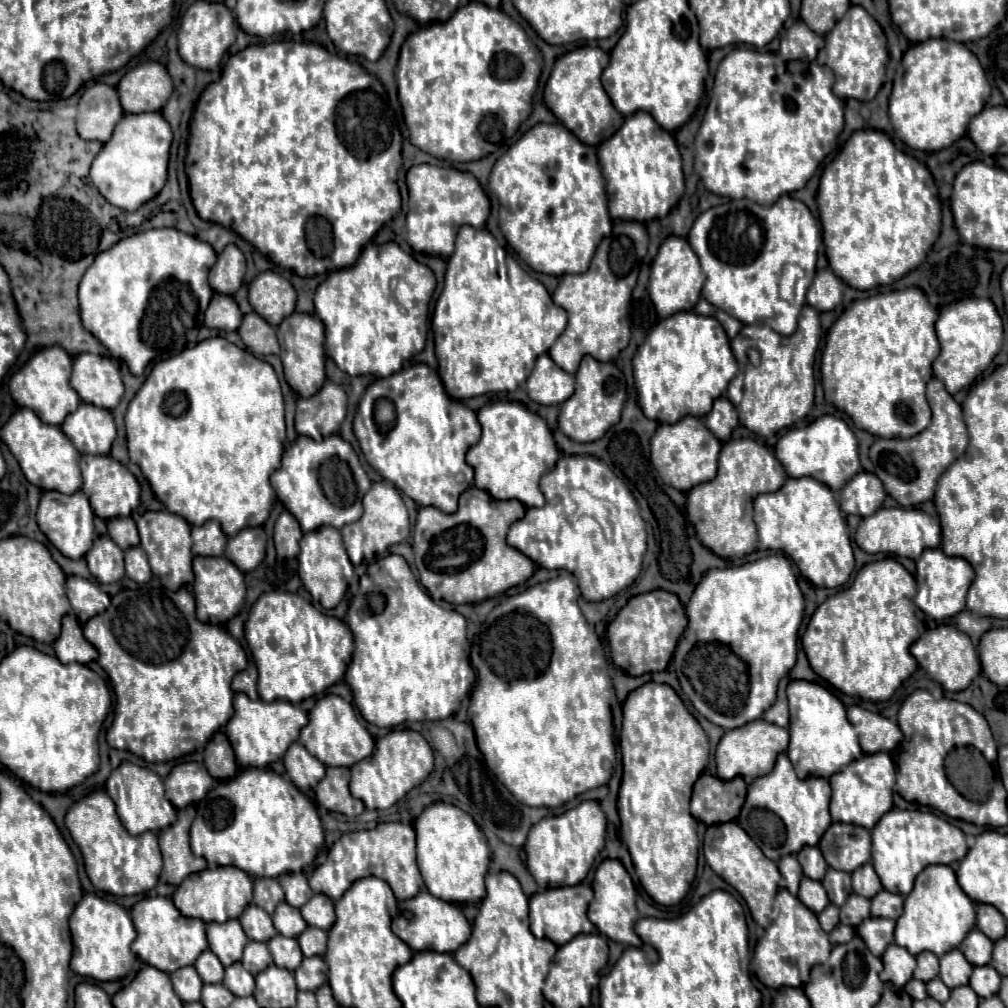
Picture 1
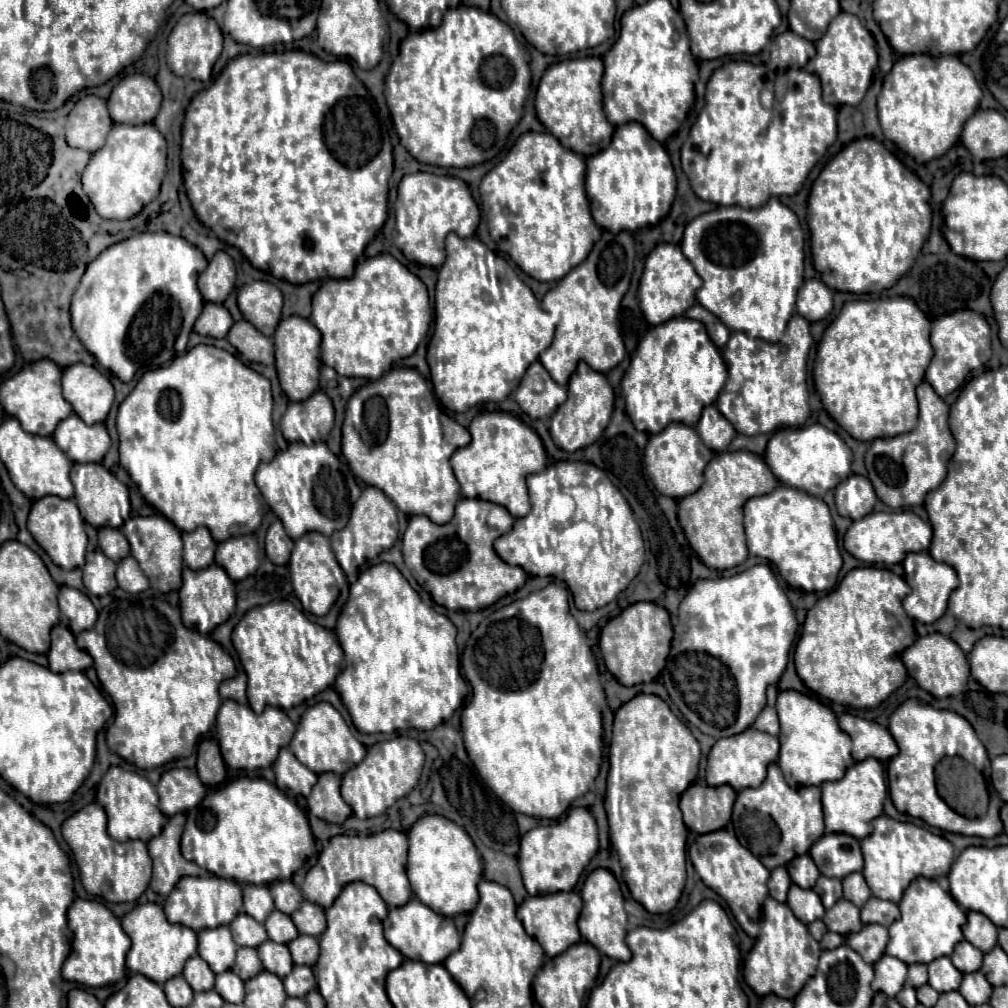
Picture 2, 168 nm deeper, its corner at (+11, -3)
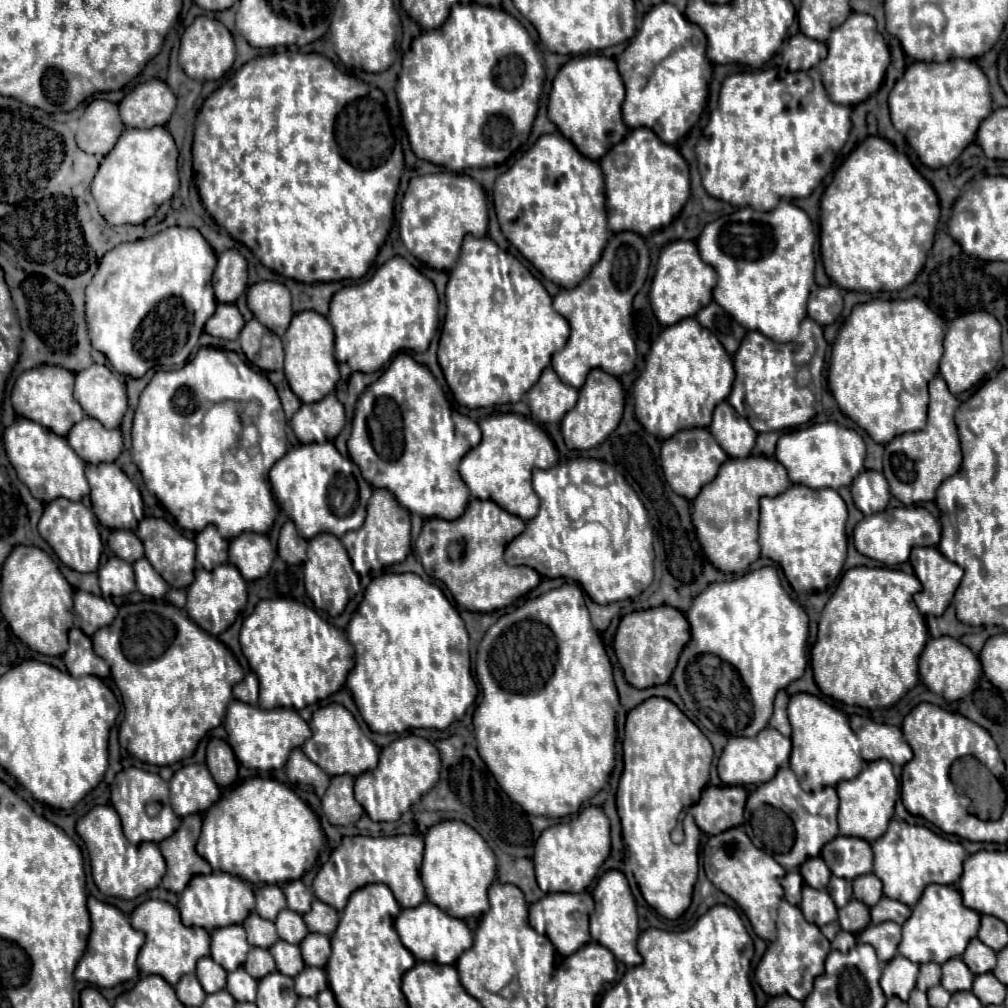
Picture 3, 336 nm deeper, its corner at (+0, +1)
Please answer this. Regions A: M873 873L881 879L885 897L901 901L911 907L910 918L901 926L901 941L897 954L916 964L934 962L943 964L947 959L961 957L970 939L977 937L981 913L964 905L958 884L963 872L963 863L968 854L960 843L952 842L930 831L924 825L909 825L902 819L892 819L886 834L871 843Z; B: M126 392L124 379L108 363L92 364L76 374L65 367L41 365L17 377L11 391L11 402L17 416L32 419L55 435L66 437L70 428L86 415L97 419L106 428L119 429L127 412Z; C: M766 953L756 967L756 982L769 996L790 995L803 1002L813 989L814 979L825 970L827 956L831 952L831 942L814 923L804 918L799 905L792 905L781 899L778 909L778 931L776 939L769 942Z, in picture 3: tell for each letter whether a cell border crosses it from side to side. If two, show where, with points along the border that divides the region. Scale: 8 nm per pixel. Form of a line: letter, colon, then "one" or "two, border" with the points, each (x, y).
A: two, border (957, 887), (949, 884), (931, 883), (922, 891), (912, 908)
B: two, border (75, 374), (72, 396), (86, 414)
C: one

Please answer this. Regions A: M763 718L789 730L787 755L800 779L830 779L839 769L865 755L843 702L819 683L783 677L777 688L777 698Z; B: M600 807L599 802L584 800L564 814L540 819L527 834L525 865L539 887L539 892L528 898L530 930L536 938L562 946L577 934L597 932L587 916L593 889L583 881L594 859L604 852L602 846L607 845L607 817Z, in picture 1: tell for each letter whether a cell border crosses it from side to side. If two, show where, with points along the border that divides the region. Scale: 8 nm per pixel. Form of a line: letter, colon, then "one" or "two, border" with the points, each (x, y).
A: two, border (790, 680), (784, 691), (788, 704), (788, 728)
B: two, border (582, 883), (580, 882), (572, 886), (550, 887), (539, 891)

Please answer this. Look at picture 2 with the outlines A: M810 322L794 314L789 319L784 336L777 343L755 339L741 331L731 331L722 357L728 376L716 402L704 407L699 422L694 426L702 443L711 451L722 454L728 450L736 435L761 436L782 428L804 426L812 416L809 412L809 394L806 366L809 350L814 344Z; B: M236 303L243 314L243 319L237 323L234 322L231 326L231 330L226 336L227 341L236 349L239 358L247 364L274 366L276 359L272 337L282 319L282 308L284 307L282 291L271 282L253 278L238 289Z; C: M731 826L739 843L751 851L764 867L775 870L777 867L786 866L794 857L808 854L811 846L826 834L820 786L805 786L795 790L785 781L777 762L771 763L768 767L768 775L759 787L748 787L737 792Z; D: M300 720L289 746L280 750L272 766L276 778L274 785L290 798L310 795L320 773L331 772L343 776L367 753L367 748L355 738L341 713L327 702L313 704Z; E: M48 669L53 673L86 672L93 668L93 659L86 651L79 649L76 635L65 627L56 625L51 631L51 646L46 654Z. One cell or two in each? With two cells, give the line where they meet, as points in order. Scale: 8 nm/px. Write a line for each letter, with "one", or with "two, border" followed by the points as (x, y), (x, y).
A: two, border (715, 403), (720, 413), (737, 434)
B: two, border (243, 318), (257, 330), (271, 338)
C: one
D: two, border (288, 747), (301, 762), (317, 775)
E: one

